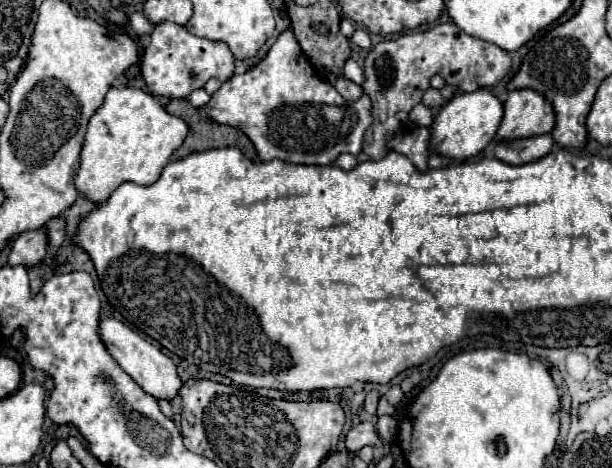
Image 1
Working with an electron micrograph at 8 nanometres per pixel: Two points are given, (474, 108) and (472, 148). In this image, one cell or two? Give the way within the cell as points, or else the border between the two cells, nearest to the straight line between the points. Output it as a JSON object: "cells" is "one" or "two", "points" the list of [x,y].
{"cells":"one","points":[[465,134]]}

